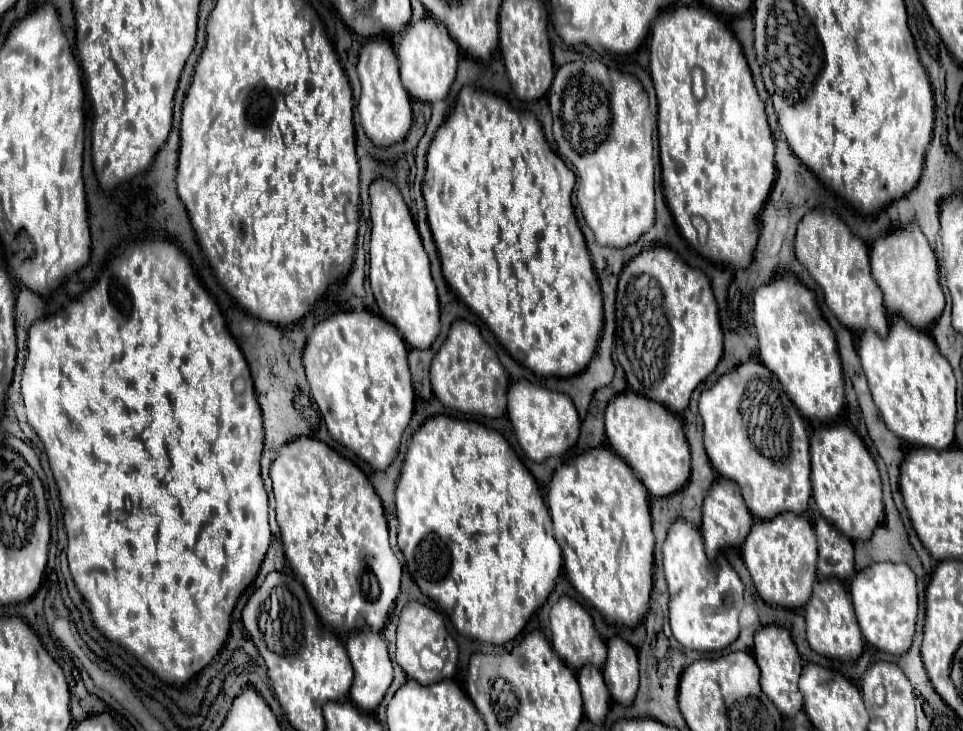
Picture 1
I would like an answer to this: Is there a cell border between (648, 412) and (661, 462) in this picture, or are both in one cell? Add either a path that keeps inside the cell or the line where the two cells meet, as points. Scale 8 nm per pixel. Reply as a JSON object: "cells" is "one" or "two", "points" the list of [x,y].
{"cells":"one","points":[[657,464]]}

